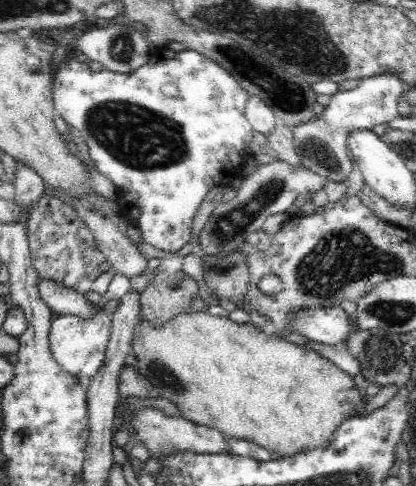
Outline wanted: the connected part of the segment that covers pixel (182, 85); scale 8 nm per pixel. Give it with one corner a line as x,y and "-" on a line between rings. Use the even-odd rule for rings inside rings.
191,49
178,53
167,52
158,60
153,60
151,56
149,63
136,69
136,72
126,74
126,76
104,69
101,72
94,72
88,65
78,62
75,55
70,58
67,55
63,61
53,80
53,108
68,125
74,127
74,130
78,132
78,139
86,142
89,146
89,154
94,161
95,168
110,179
122,193
124,200
120,202
119,207
122,217
130,218
130,221
139,226
146,243
158,251
174,256
177,251
188,244
190,232
192,232
192,220
194,220
198,207
208,192
221,183
229,184
239,179
242,172
240,168
246,165
251,157
249,144
252,140
253,129
245,116
249,95
240,87
240,84
236,83
235,78
227,70
222,69
215,61
209,60
203,54

